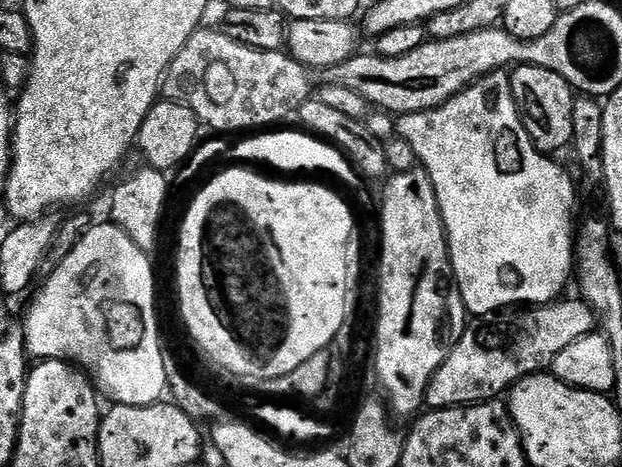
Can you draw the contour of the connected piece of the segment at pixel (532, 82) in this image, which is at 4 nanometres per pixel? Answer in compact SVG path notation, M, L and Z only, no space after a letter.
M522 64L512 69L509 85L513 100L521 115L523 126L538 150L546 154L557 154L560 148L567 149L574 143L572 132L572 108L575 89L559 74L534 64Z

